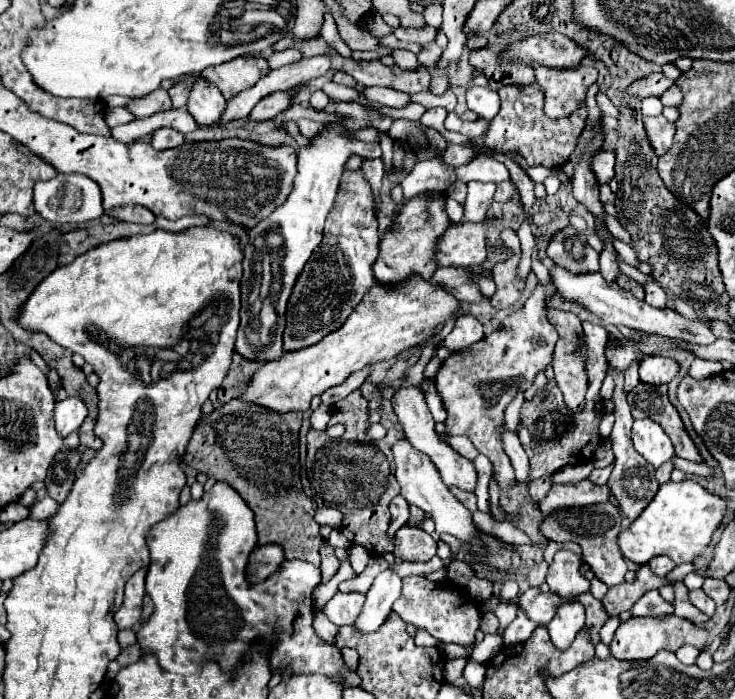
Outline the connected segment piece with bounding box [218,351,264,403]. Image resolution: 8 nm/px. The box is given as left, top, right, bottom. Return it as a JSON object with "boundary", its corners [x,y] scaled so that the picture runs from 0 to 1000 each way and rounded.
{"boundary":[[[318,502],[316,508],[316,522],[302,545],[302,554],[297,557],[297,571],[302,577],[310,577],[313,571],[324,568],[324,562],[329,562],[329,557],[335,557],[335,545],[340,545],[340,539],[356,525],[356,516],[335,516],[335,511],[324,508]]]}

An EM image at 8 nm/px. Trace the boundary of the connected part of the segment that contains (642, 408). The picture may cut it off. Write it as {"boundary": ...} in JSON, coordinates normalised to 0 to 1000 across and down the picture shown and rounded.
{"boundary":[[[868,548],[863,559],[854,562],[854,577],[860,585],[863,599],[884,597],[895,602],[906,622],[914,628],[914,637],[920,639],[920,651],[928,657],[941,657],[941,660],[955,660],[952,648],[947,645],[941,628],[936,625],[931,605],[917,585],[917,579],[909,574],[909,554],[906,551],[879,551]]]}

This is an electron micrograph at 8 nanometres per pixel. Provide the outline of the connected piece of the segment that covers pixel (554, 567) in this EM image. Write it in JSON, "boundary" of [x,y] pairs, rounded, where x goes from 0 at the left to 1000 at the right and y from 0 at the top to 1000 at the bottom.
{"boundary":[[[767,785],[754,794],[754,803],[743,820],[743,834],[751,848],[770,857],[781,857],[803,843],[803,834],[789,820],[789,797]]]}

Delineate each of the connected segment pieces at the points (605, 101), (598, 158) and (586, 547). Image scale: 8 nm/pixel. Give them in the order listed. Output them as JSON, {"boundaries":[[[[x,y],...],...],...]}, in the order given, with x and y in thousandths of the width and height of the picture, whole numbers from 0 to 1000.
{"boundaries":[[[[814,133],[811,136],[811,144],[814,144],[814,153],[816,153],[819,165],[830,165],[830,167],[838,167],[841,165],[841,156],[833,150],[833,144],[822,133]]],[[[816,216],[814,222],[805,225],[805,242],[808,242],[808,250],[814,253],[814,262],[822,265],[822,262],[830,262],[835,256],[835,219],[830,216]]],[[[814,720],[803,725],[786,725],[786,728],[770,728],[762,734],[754,734],[737,745],[737,763],[743,771],[767,777],[767,774],[781,774],[792,783],[792,800],[805,811],[808,823],[822,831],[827,840],[841,837],[850,828],[854,811],[846,798],[841,784],[841,763],[846,760],[844,754],[846,737],[838,722],[833,720]]]]}

